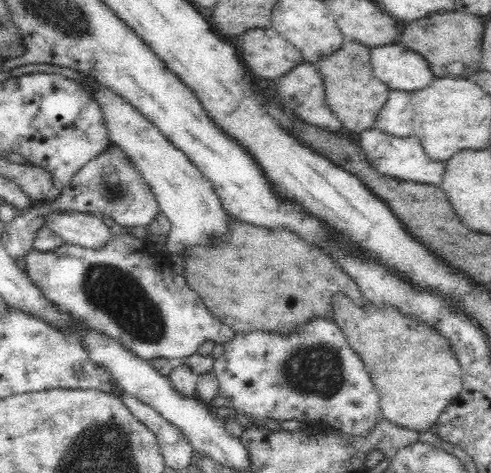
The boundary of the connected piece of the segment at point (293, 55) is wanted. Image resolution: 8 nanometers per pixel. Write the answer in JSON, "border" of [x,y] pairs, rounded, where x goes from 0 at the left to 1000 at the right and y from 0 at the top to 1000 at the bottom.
{"border":[[[552,55],[503,63],[489,78],[487,123],[530,167],[564,169],[617,131],[613,110]]]}

